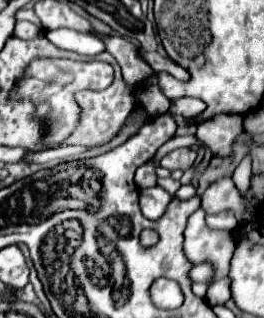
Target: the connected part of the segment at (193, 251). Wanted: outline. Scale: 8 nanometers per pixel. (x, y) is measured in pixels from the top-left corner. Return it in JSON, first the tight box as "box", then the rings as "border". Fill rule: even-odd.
{"box":[183,208,235,282],"border":[[[203,208],[191,214],[184,231],[183,252],[187,254],[187,260],[191,260],[193,264],[203,264],[203,262],[211,264],[215,272],[213,282],[227,276],[233,250],[235,242],[231,238],[231,232],[209,230],[205,226]]]}

